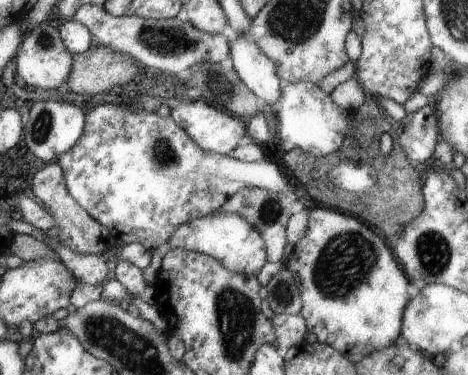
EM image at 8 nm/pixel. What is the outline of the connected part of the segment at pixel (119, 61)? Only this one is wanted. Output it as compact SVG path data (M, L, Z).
M94 43L84 53L74 55L74 68L67 84L80 95L106 93L116 85L130 83L145 70L135 57Z

